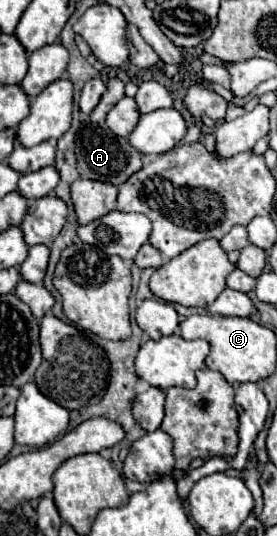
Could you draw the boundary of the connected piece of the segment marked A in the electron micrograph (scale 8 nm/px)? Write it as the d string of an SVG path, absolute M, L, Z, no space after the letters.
M111 78L107 82L107 92L101 96L99 104L95 106L95 110L91 112L89 120L85 124L81 124L77 136L75 136L75 154L77 154L77 162L79 162L79 174L81 178L97 178L101 182L113 182L115 186L123 184L131 174L135 174L137 170L141 170L143 162L141 162L141 154L127 142L127 138L115 136L107 124L105 124L105 116L107 112L125 96L125 84L119 78Z

